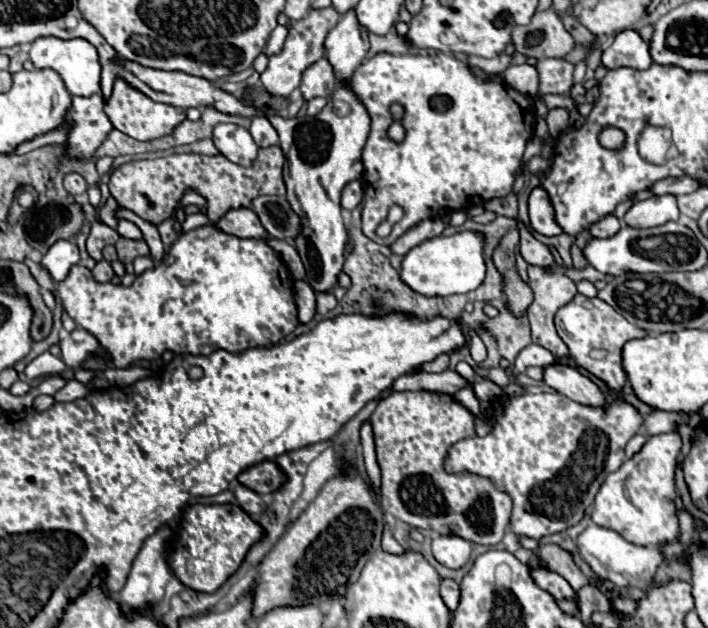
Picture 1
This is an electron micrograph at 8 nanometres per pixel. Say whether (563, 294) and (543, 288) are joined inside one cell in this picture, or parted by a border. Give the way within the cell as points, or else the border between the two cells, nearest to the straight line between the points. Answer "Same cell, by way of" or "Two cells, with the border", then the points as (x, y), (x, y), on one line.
Same cell, by way of (549, 279)

